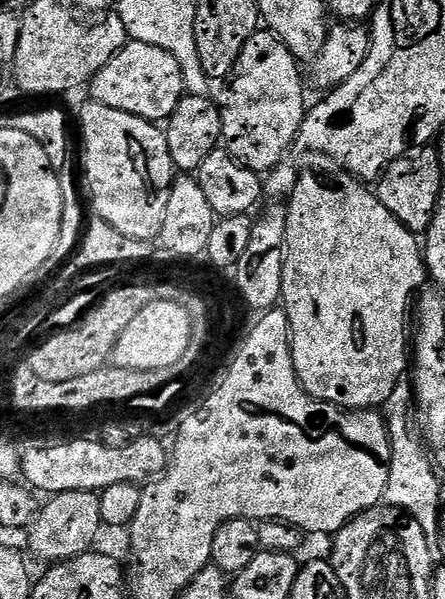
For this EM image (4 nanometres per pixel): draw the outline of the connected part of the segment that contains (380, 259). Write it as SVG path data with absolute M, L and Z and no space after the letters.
M305 173L298 176L293 192L287 198L287 235L285 236L285 262L283 263L283 287L281 288L280 304L289 316L289 346L293 349L293 366L302 387L316 401L326 401L328 405L338 405L341 409L356 411L358 409L376 410L384 406L386 399L395 391L397 384L406 376L405 373L405 320L411 317L411 301L409 296L413 289L420 290L427 281L427 270L422 246L418 234L413 233L383 203L376 192L369 189L364 180L352 173Z

